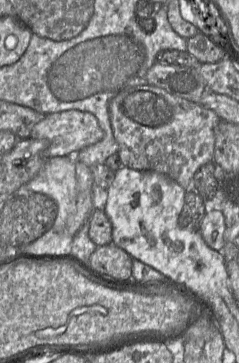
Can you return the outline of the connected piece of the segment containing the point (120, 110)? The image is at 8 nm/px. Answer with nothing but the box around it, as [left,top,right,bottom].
[109,84,221,190]

